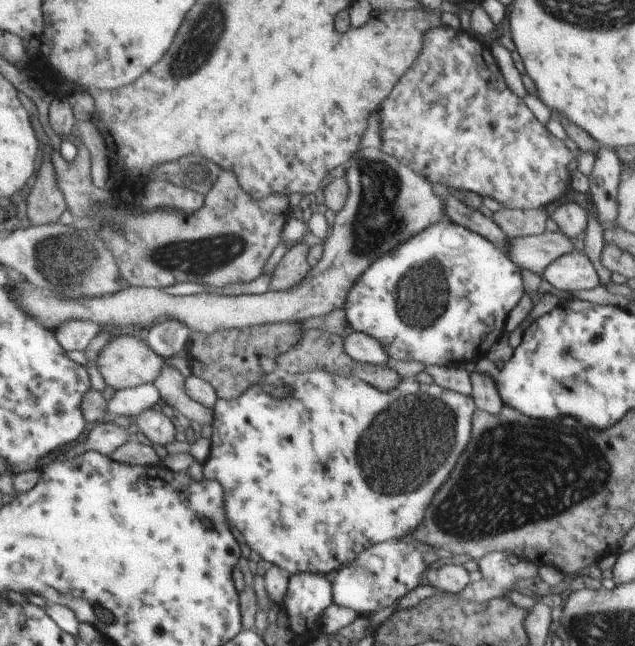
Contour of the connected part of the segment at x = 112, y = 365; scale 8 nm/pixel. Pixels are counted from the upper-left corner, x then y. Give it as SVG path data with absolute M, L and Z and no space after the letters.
M121 334L109 340L98 353L96 361L100 374L105 383L112 386L115 391L130 389L142 384L152 383L163 368L164 362L149 348L147 339L132 334Z

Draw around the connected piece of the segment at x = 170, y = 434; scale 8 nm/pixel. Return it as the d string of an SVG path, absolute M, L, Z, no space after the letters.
M146 410L135 420L138 428L149 438L150 442L165 446L165 444L173 444L177 439L171 420L165 417L161 411Z

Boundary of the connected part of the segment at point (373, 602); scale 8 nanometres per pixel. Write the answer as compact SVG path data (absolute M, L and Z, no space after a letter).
M400 540L374 544L365 551L360 551L351 563L338 567L331 583L332 603L351 608L359 616L368 617L383 608L389 608L413 586L421 585L421 582L417 584L417 580L423 570L425 564L421 562L421 554Z

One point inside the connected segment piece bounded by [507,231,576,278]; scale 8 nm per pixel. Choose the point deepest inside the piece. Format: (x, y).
(532, 253)

